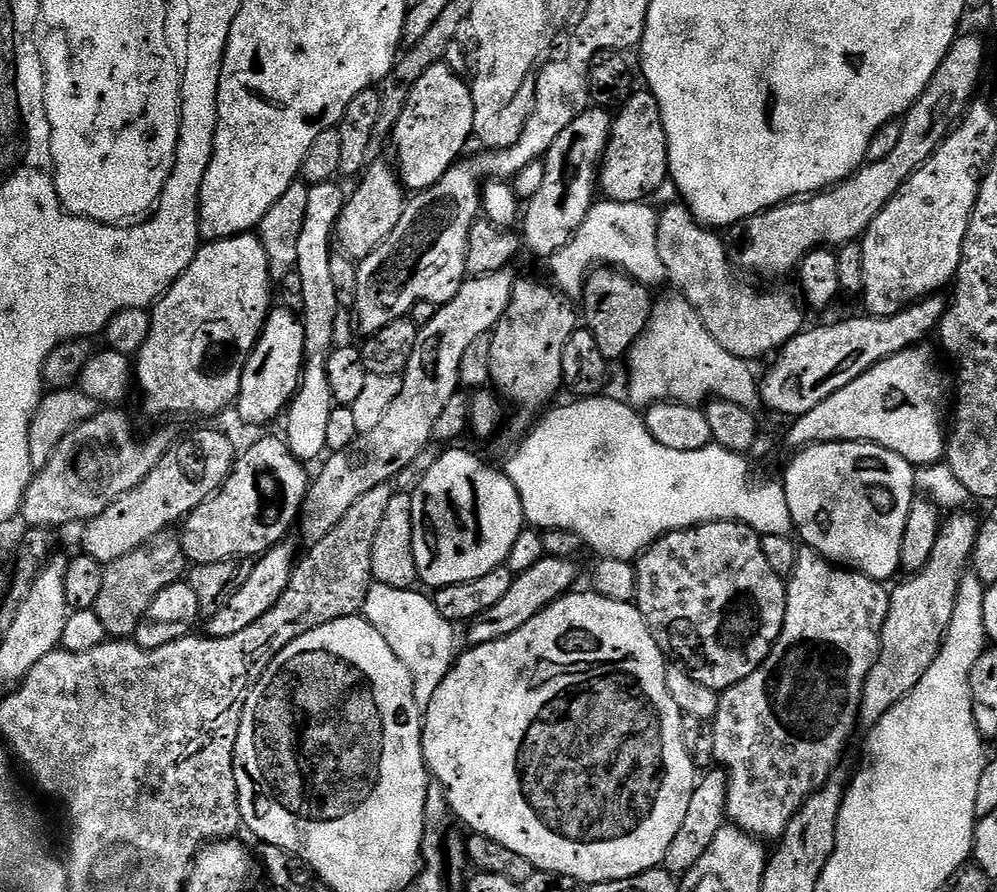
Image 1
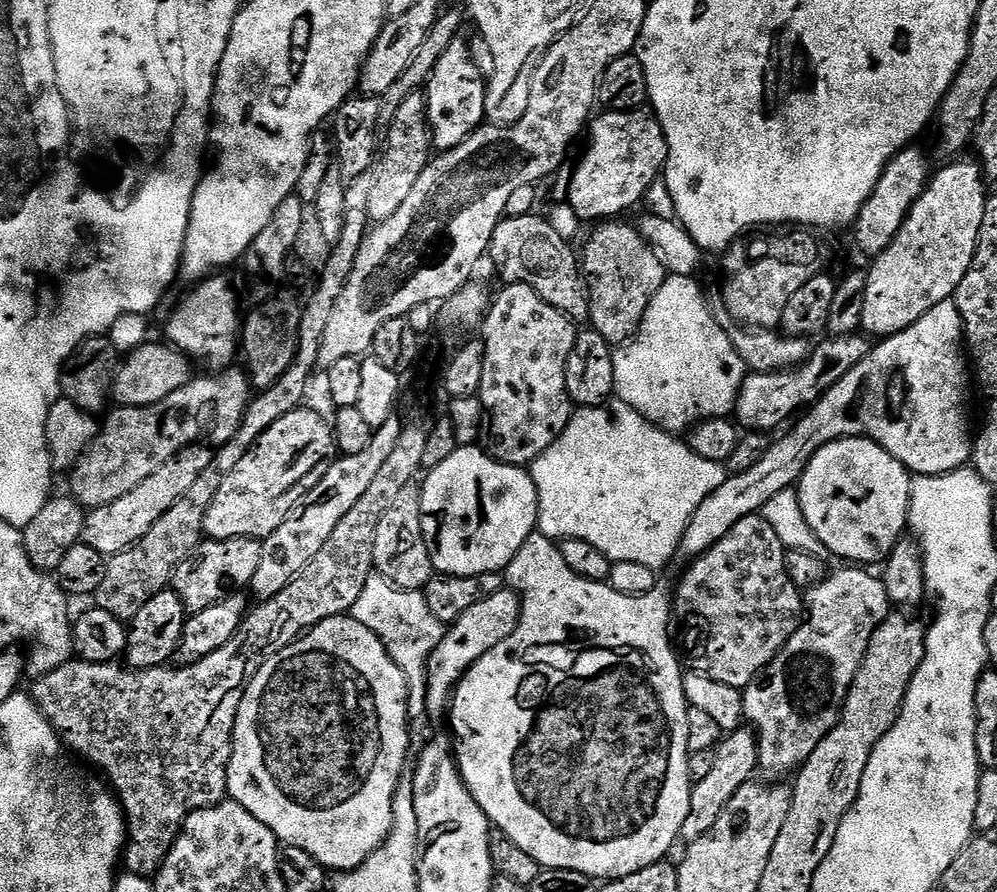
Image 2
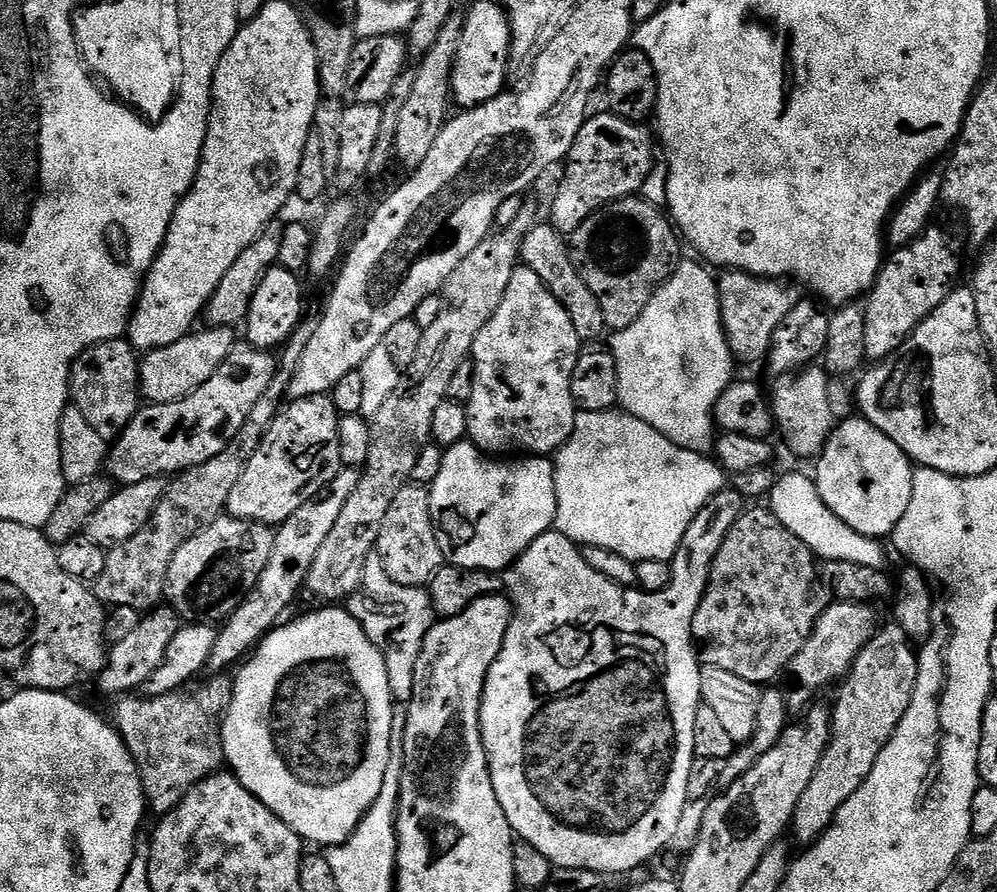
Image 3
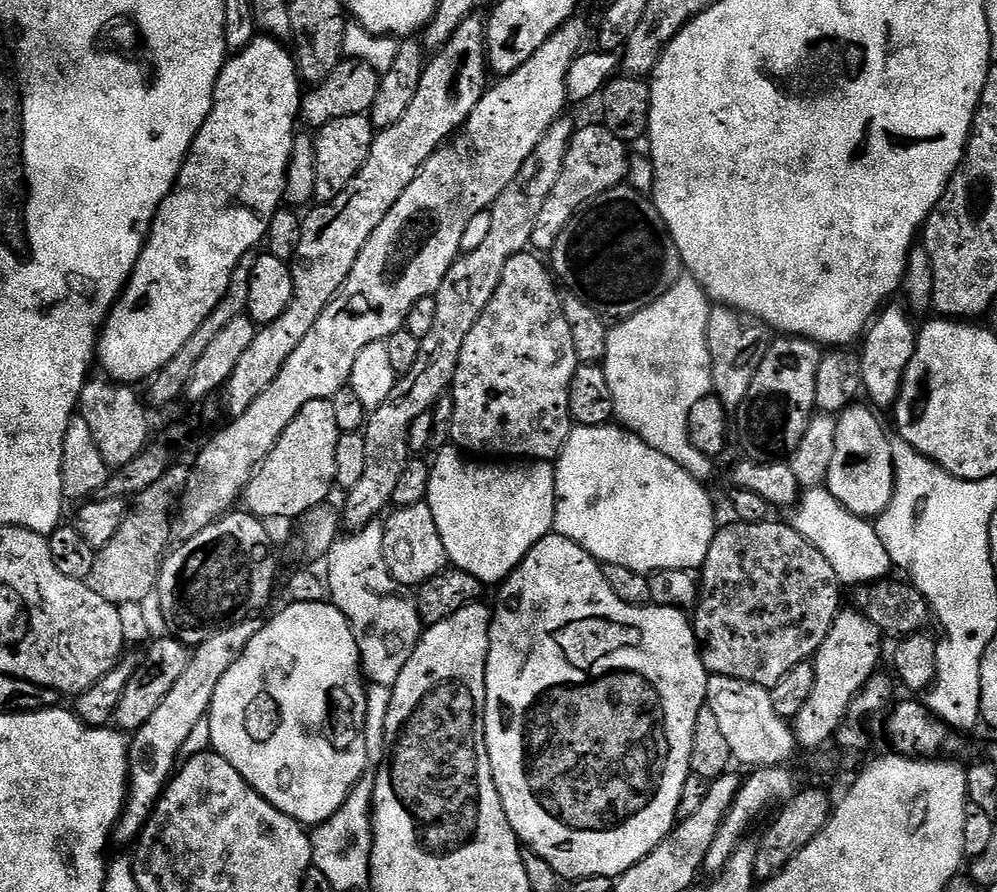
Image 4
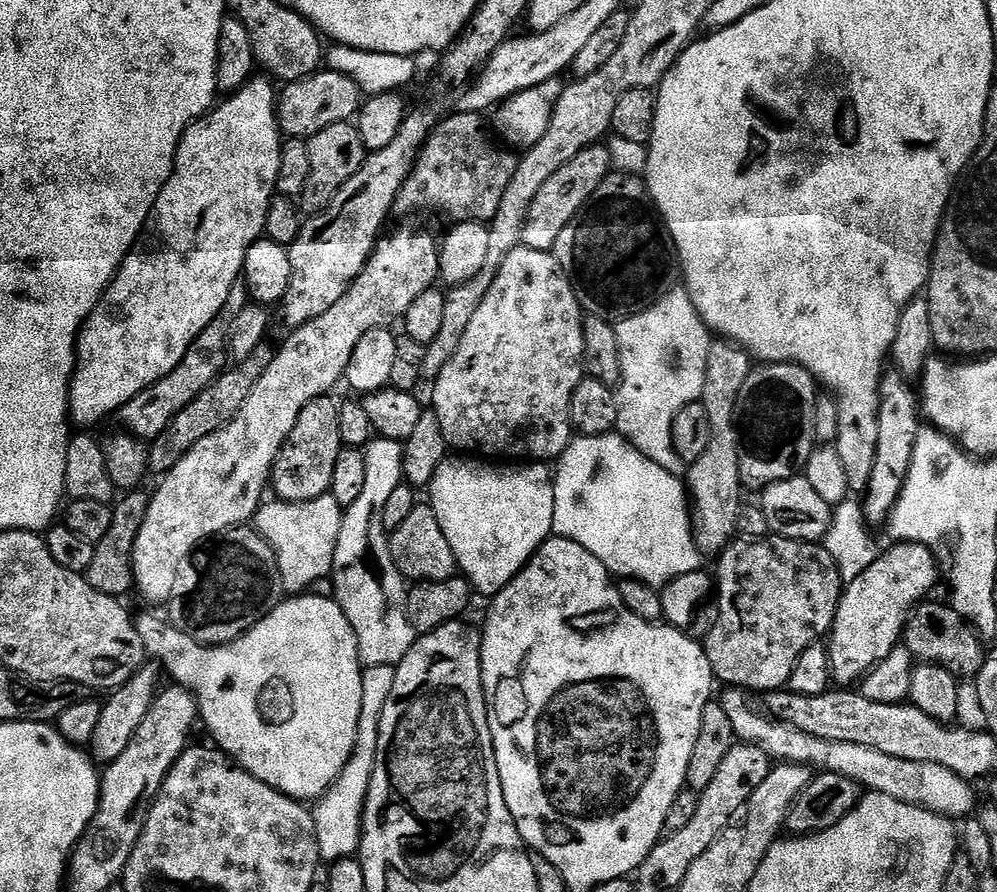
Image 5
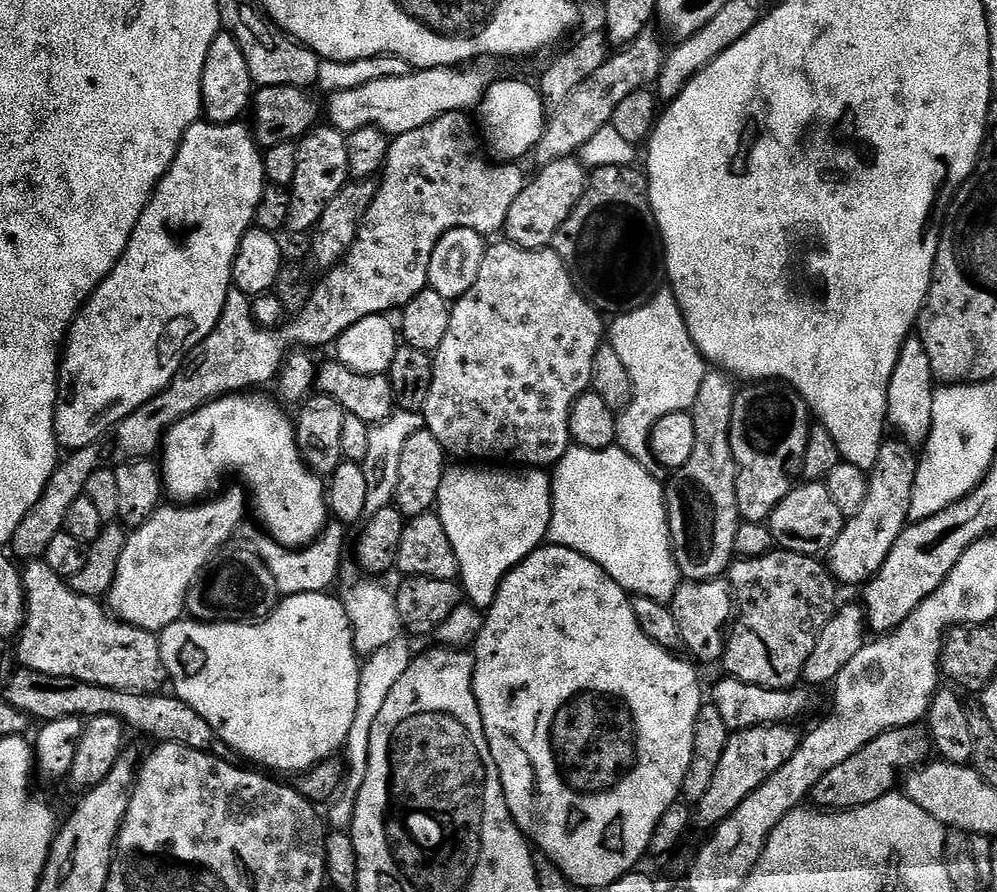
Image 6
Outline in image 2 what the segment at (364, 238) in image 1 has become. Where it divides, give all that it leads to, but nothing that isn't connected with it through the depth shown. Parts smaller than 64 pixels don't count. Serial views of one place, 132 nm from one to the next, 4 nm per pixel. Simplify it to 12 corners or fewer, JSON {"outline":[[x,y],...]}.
{"outline":[[425,93],[387,125],[373,225],[402,210],[434,156]]}

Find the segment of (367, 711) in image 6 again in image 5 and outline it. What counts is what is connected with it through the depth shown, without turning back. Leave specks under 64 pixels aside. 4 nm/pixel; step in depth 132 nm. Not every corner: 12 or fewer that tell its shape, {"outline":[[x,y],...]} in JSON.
{"outline":[[363,669],[356,745],[312,808],[321,861],[355,857],[396,669]]}

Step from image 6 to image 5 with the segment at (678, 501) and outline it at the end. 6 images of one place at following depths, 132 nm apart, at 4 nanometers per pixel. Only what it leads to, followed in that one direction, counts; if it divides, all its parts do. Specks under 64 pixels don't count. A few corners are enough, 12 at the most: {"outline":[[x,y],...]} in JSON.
{"outline":[[713,339],[699,398],[706,454],[686,472],[692,537],[705,557],[737,535],[736,403],[753,357]]}

